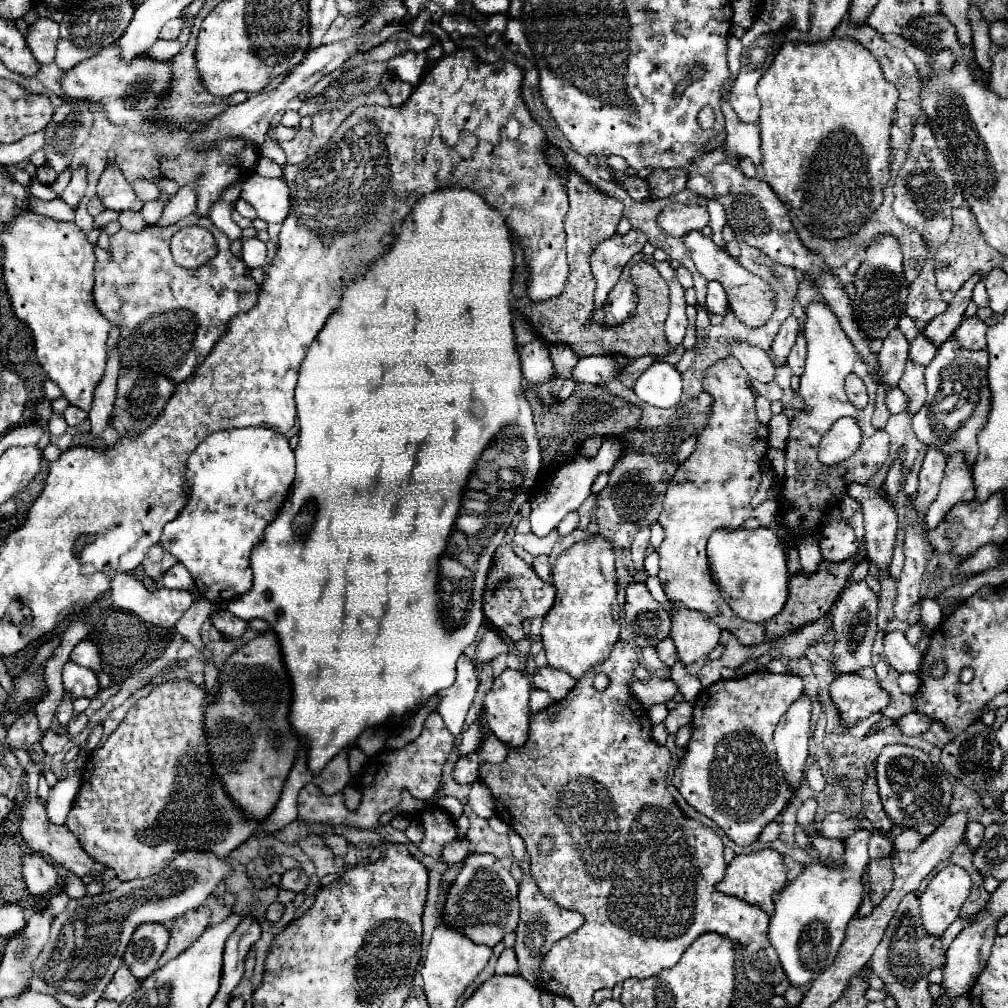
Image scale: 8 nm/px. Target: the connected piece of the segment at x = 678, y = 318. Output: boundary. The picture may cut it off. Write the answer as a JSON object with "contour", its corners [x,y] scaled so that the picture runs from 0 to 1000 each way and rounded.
{"contour":[[[663,259],[653,261],[653,269],[663,279],[663,285],[665,285],[665,311],[663,311],[663,316],[661,316],[661,338],[667,344],[673,344],[679,336],[681,322],[683,322],[679,285],[673,281],[671,269],[665,265]]]}

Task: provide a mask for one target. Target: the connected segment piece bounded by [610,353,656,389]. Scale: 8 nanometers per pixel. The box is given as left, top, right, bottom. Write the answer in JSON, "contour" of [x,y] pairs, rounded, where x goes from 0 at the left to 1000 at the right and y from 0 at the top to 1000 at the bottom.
{"contour":[[[605,350],[605,354],[611,354],[611,358],[615,358],[615,368],[613,368],[613,377],[619,384],[627,386],[631,376],[651,358],[647,352],[639,352],[639,354],[621,354],[615,350]]]}

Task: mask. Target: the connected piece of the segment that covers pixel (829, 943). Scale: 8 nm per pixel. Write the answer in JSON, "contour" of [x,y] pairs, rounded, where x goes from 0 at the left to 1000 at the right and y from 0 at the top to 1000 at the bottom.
{"contour":[[[851,824],[837,834],[837,860],[817,862],[815,856],[800,860],[784,878],[770,886],[768,910],[762,918],[762,934],[770,941],[782,973],[800,977],[810,965],[817,965],[837,934],[837,922],[849,908],[855,894],[855,864],[859,860],[859,840],[865,824]]]}

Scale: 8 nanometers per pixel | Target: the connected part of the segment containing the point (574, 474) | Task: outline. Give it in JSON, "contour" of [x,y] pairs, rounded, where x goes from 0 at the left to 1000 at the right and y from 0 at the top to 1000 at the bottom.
{"contour":[[[601,434],[597,438],[597,443],[591,453],[587,453],[587,455],[571,453],[569,457],[565,457],[563,461],[554,465],[552,471],[548,473],[548,477],[544,477],[540,483],[536,483],[530,489],[530,493],[526,495],[526,501],[528,501],[526,517],[530,517],[528,527],[534,533],[540,533],[562,513],[562,509],[565,509],[565,505],[573,505],[579,499],[579,495],[585,491],[585,483],[587,483],[589,475],[597,469],[605,469],[609,465],[611,457],[617,453],[617,447],[619,447],[619,441],[613,434]]]}

